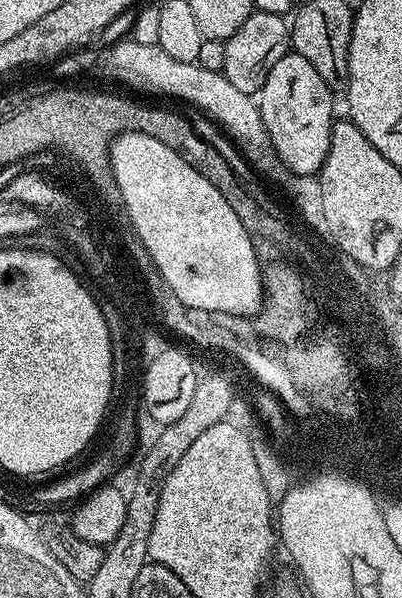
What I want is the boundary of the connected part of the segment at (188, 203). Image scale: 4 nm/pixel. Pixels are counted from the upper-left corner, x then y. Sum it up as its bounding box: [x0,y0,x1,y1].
[110,133,265,314]

